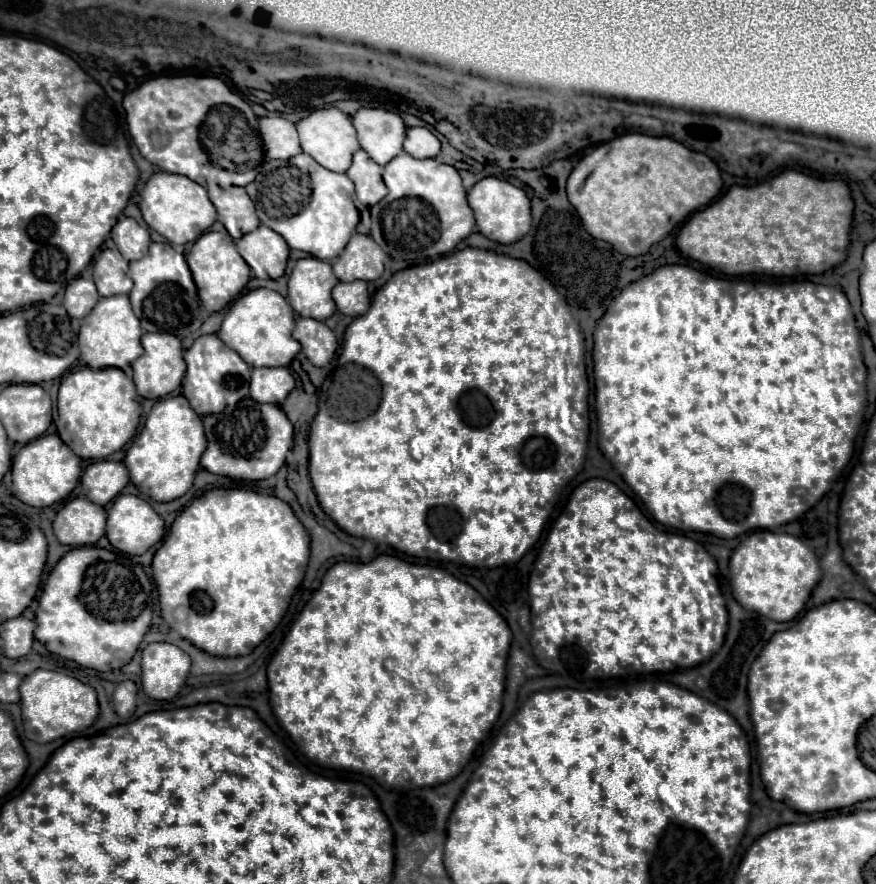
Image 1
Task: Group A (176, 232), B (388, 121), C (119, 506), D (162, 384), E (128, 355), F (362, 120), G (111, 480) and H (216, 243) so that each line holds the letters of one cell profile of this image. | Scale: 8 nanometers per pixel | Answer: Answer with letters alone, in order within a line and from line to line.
A
B F
C
D
E
G
H

